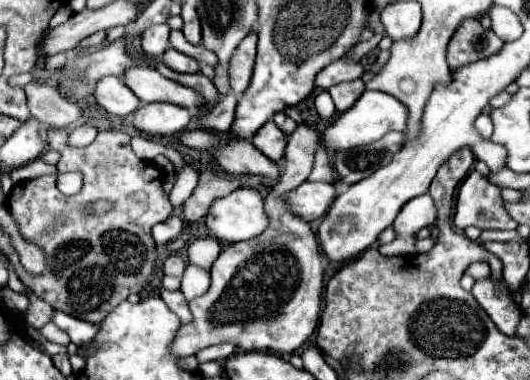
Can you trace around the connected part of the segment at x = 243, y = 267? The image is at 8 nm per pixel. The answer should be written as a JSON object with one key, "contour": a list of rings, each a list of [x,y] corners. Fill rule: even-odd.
{"contour":[[[312,121],[298,125],[286,145],[286,167],[280,175],[278,185],[264,199],[264,211],[268,213],[268,229],[260,233],[260,237],[252,237],[248,241],[230,243],[220,257],[214,261],[210,275],[212,285],[206,295],[190,301],[192,321],[188,325],[180,325],[170,349],[174,357],[188,357],[198,353],[204,347],[218,343],[234,343],[240,351],[268,351],[268,353],[292,353],[296,351],[316,329],[318,313],[320,313],[320,297],[322,297],[322,253],[318,241],[306,221],[288,213],[286,205],[278,199],[280,193],[286,193],[300,183],[306,181],[312,171],[314,151],[318,147],[318,135],[312,129]]]}

